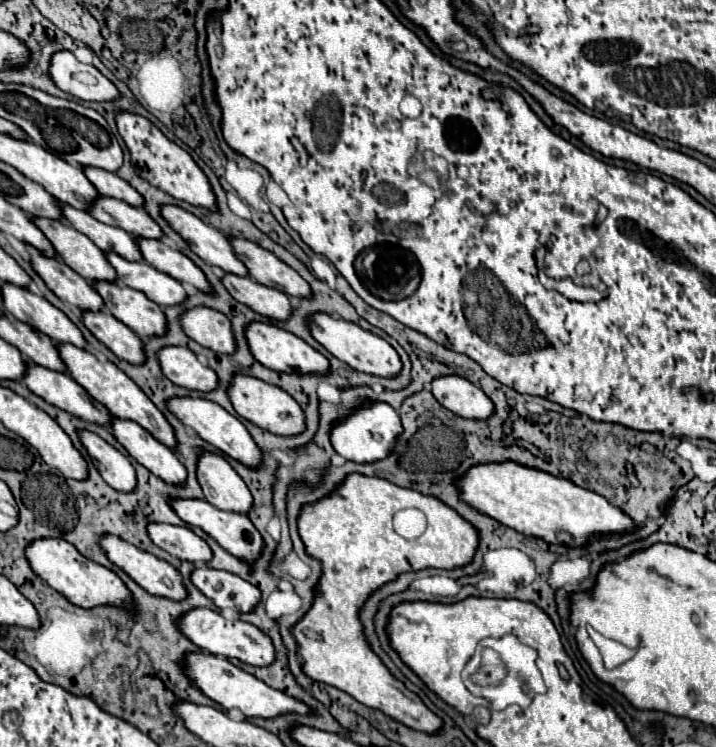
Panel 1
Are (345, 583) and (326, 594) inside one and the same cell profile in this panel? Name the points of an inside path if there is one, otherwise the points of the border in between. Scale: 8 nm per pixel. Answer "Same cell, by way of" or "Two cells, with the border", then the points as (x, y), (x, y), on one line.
Same cell, by way of (334, 586)

